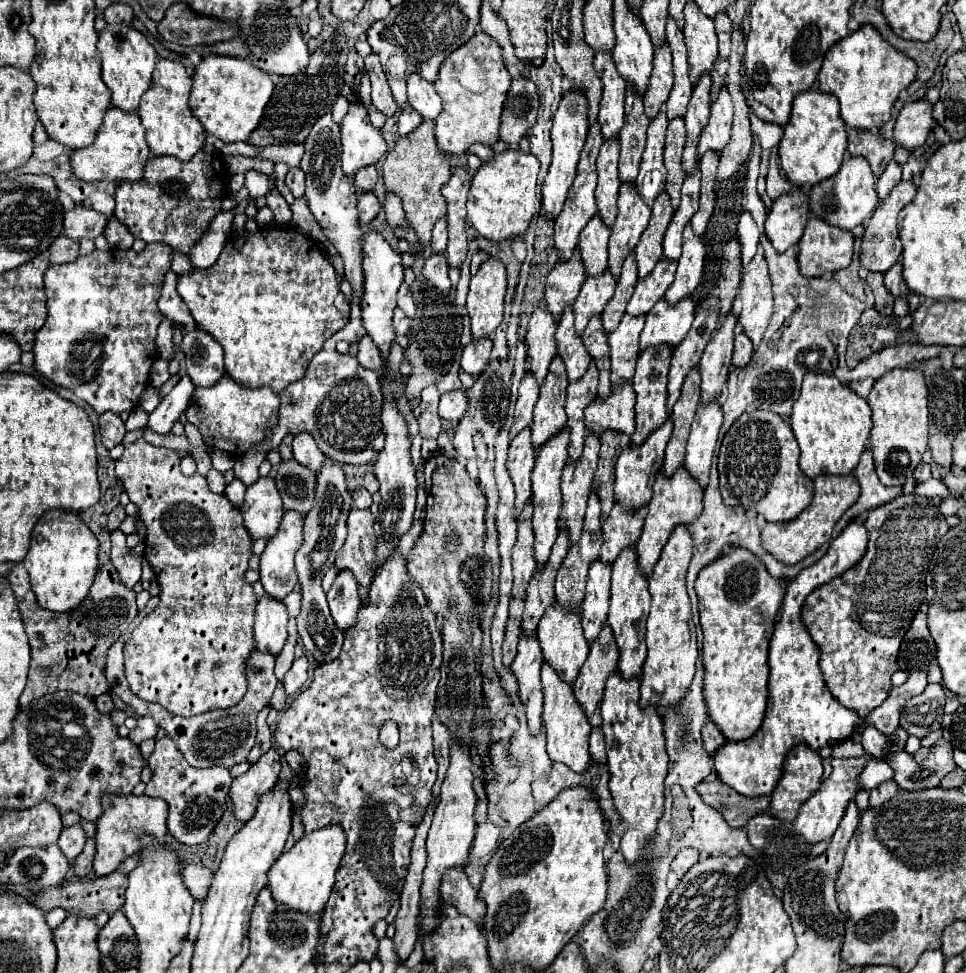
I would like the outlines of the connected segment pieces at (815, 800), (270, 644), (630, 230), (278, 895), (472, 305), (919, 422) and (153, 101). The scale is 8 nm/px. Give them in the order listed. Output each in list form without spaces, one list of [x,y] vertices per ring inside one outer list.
[[[869,755],[861,757],[861,759],[837,759],[833,761],[833,773],[821,783],[821,789],[817,793],[813,793],[811,799],[807,799],[797,815],[797,819],[793,821],[793,831],[797,835],[801,835],[807,843],[819,843],[823,839],[831,839],[831,835],[835,833],[847,803],[855,797],[857,787],[855,787],[855,777],[863,771],[865,763],[867,763]]]
[[[263,595],[255,605],[255,641],[259,651],[279,655],[287,639],[287,609],[283,601],[273,601],[273,597]]]
[[[635,183],[621,185],[617,207],[619,207],[617,221],[609,237],[609,271],[619,279],[625,255],[629,255],[635,249],[639,235],[647,227],[651,207],[641,201],[641,195],[635,189]]]
[[[337,825],[313,831],[309,835],[303,835],[291,851],[283,853],[275,865],[269,869],[269,891],[273,895],[273,901],[279,905],[285,905],[293,911],[305,913],[305,915],[319,915],[335,885],[335,873],[339,869],[341,857],[345,851],[345,835]]]
[[[489,257],[471,277],[467,293],[467,313],[471,319],[473,339],[491,337],[503,321],[503,297],[507,289],[505,265]]]
[[[895,369],[879,377],[867,397],[873,411],[871,449],[875,469],[883,485],[903,485],[927,451],[927,383],[919,369]]]
[[[159,59],[153,71],[151,87],[143,93],[137,115],[141,117],[143,127],[147,129],[147,145],[153,155],[171,155],[181,161],[189,161],[205,143],[205,129],[189,109],[189,91],[191,75],[187,69],[171,59]]]

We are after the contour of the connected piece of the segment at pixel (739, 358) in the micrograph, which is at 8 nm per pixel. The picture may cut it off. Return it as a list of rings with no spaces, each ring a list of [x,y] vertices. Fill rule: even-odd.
[[[745,333],[735,335],[735,349],[733,349],[733,365],[735,367],[743,367],[749,363],[753,355],[753,343]]]

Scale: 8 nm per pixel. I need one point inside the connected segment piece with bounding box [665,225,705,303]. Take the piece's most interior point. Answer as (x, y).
(692, 260)

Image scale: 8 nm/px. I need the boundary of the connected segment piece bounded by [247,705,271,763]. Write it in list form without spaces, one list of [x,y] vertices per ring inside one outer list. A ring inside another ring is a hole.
[[[265,705],[265,709],[261,709],[261,715],[257,717],[257,741],[255,741],[255,749],[251,749],[251,753],[249,753],[249,757],[247,757],[249,763],[255,763],[255,761],[257,761],[263,753],[267,753],[269,747],[271,747],[271,733],[269,733],[269,727],[267,727],[267,723],[265,723],[269,709],[271,709],[271,707]]]

